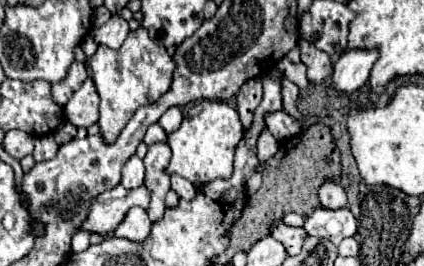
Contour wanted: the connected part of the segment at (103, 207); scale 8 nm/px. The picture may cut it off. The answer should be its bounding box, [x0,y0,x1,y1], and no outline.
[81,185,151,233]

